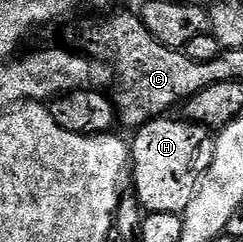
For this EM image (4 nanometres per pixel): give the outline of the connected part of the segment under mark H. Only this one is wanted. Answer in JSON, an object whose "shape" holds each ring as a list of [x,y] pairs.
{"shape":[[[164,116],[154,118],[134,131],[135,139],[130,139],[131,165],[129,167],[129,182],[135,185],[133,197],[147,214],[157,212],[169,212],[170,214],[182,215],[189,202],[197,192],[201,178],[213,163],[216,135],[206,126],[200,126],[197,122],[184,120],[182,117]]]}

